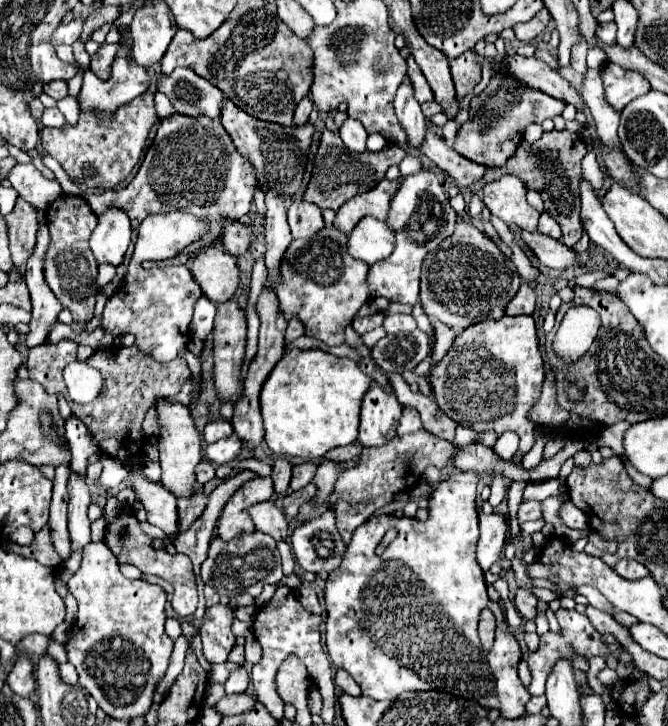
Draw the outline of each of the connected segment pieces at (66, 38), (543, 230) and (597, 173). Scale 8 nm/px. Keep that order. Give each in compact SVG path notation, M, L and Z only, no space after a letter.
M78 16L78 18L74 18L70 24L60 24L58 30L56 30L54 36L52 36L52 44L54 44L54 46L74 44L74 42L80 38L80 34L82 34L84 20L86 20L84 16Z
M546 212L540 216L538 232L540 232L540 234L546 234L546 236L552 236L552 238L556 238L556 240L562 238L562 230L560 230L558 222L556 222L550 214L546 214Z
M593 139L590 151L588 151L581 162L582 176L590 182L592 188L594 188L594 192L596 192L596 195L599 195L604 182L604 174L600 169L601 167L597 161L595 153L598 148L599 146Z

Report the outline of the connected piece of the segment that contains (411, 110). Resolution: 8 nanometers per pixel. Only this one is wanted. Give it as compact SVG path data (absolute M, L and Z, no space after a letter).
M404 76L402 84L398 86L394 108L396 108L396 116L398 116L400 124L404 126L406 134L408 134L410 150L420 152L420 144L422 144L424 132L426 132L426 118L420 110L420 104L416 102L414 88L412 88L412 82L408 76Z

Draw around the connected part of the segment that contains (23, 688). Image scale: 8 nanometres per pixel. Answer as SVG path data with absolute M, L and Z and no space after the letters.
M18 656L6 682L16 694L20 694L22 698L28 698L34 692L34 686L36 686L34 660L28 658L28 656Z

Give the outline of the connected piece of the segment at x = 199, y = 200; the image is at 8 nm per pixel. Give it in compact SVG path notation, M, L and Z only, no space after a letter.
M170 114L162 118L158 126L158 134L148 148L144 162L134 176L134 180L122 188L122 190L106 190L102 194L84 194L84 200L92 206L92 210L100 216L106 210L120 208L128 214L132 226L131 244L126 252L126 260L122 266L116 268L114 280L102 288L106 296L112 296L120 284L124 282L128 262L132 258L138 226L148 214L160 214L160 212L174 212L174 210L184 210L190 214L196 214L200 218L208 218L212 222L212 230L196 242L196 246L188 246L184 254L178 254L174 260L145 261L142 266L145 269L159 266L186 264L188 258L192 258L200 248L214 244L220 234L222 226L226 220L238 220L244 214L248 214L250 204L252 204L252 194L256 188L256 172L252 162L248 162L232 144L232 138L220 124L220 120L212 120L208 116L184 116L184 114Z

